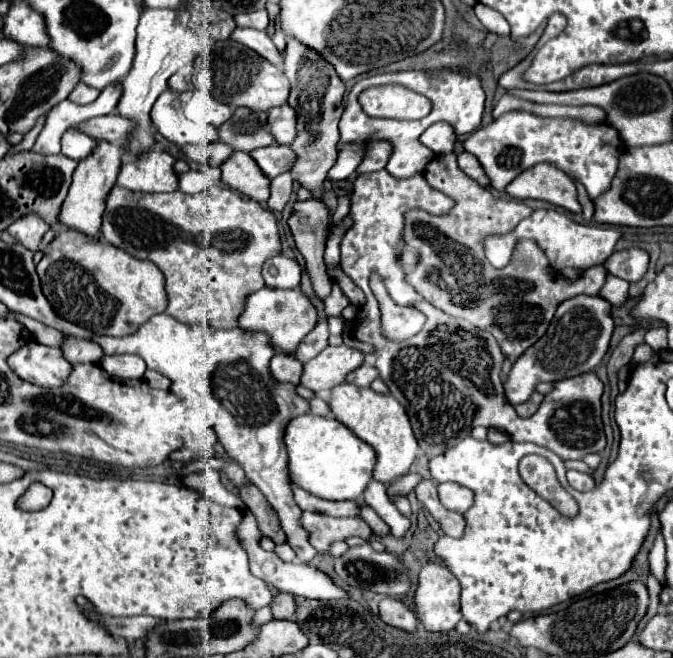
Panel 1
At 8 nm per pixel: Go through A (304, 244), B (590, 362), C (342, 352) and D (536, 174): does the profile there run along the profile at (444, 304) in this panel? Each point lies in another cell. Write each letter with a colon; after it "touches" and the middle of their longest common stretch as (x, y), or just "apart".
A: apart
B: touches (538, 339)
C: apart
D: touches (515, 199)

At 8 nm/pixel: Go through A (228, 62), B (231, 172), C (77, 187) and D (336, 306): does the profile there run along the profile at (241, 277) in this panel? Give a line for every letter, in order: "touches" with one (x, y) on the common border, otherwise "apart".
A: apart
B: touches (255, 200)
C: touches (104, 211)
D: apart

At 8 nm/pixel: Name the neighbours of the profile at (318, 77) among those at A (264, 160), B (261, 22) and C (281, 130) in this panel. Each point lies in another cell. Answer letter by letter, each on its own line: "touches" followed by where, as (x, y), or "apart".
A: touches (293, 158)
B: apart
C: touches (296, 121)

